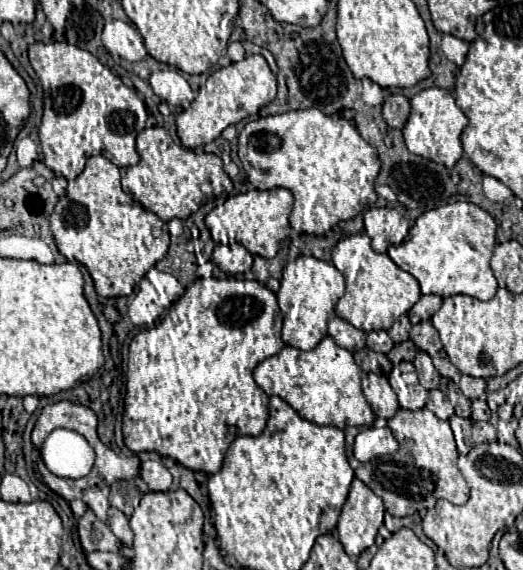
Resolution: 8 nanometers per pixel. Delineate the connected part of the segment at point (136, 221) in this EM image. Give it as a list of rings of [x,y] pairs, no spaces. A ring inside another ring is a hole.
[[[105,156],[89,158],[85,170],[73,182],[69,182],[65,198],[55,206],[55,212],[51,214],[51,232],[55,236],[59,252],[69,262],[83,264],[95,282],[97,294],[105,298],[129,296],[133,288],[141,282],[141,278],[147,274],[147,270],[153,268],[159,260],[163,260],[169,250],[167,224],[121,190],[119,168]],[[157,228],[161,230],[161,236],[155,236]]]

